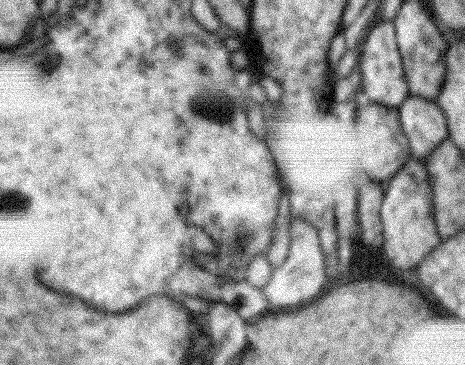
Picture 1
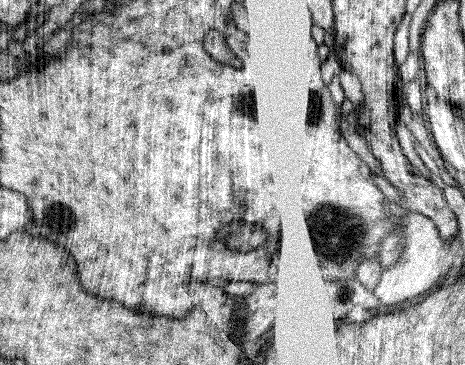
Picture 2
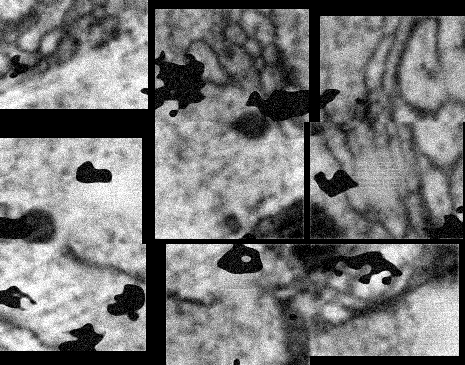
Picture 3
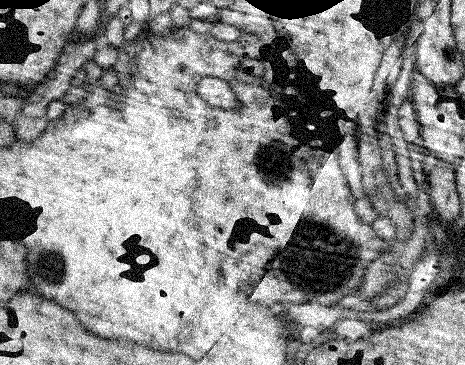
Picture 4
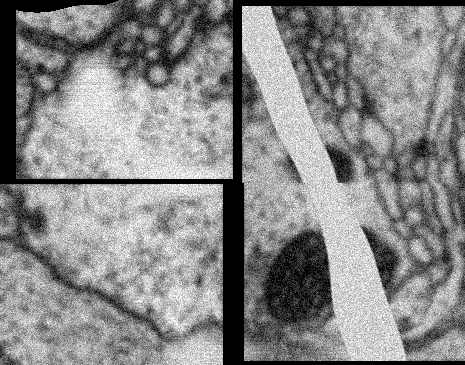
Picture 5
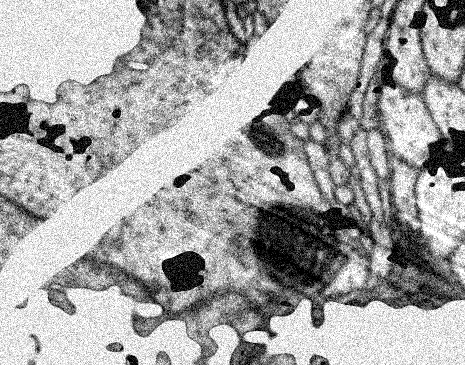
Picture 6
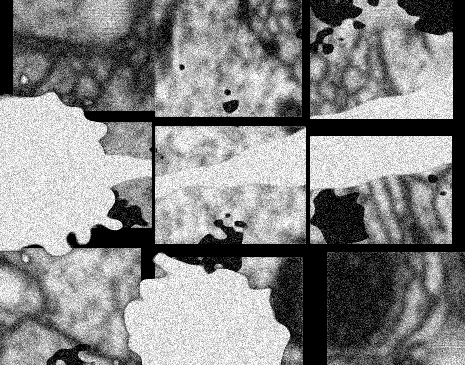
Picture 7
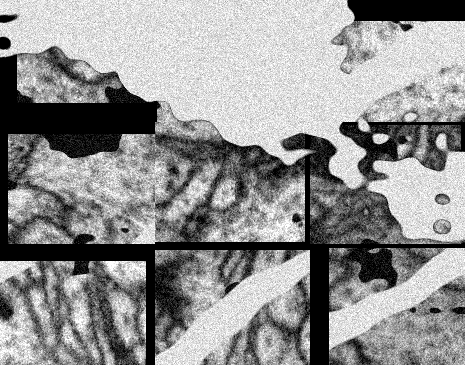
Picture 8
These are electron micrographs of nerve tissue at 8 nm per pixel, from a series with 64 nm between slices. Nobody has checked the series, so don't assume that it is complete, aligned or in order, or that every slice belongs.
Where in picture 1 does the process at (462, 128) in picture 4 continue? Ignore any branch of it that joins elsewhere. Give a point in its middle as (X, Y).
(382, 149)

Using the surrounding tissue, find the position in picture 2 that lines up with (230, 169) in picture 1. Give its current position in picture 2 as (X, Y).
(313, 165)

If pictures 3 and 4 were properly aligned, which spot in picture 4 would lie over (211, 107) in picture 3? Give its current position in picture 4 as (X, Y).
(228, 135)

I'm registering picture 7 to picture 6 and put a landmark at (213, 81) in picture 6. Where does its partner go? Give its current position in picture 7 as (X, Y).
(250, 96)

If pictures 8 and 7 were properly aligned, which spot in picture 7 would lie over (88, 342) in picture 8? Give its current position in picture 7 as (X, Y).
(387, 216)

